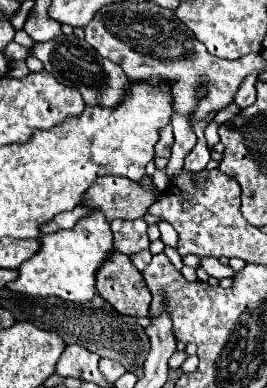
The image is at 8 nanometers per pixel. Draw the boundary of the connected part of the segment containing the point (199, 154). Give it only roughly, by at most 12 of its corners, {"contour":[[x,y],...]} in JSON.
{"contour":[[209,113],[193,129],[195,149],[185,157],[185,169],[193,173],[211,161],[203,131],[215,113]]}

